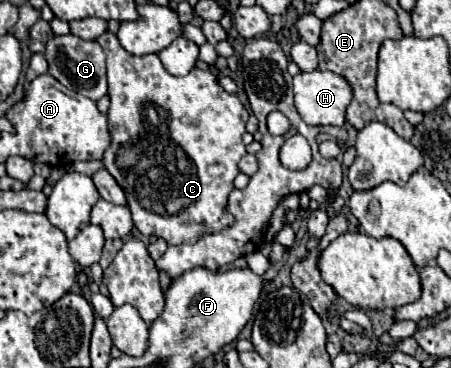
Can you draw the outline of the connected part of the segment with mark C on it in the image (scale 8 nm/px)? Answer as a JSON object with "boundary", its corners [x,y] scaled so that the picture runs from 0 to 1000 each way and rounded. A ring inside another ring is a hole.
{"boundary":[[[244,87],[217,98],[213,114],[235,147],[244,261],[239,359],[248,386],[231,413],[231,451],[275,516],[297,614],[319,641],[341,636],[373,663],[404,663],[408,652],[435,652],[443,630],[483,630],[514,609],[519,598],[501,576],[501,543],[532,467],[528,440],[545,418],[537,364],[545,359],[550,304],[537,277],[519,255],[506,255],[466,190],[426,185],[412,207],[381,207],[364,190],[350,147],[284,147]]]}

